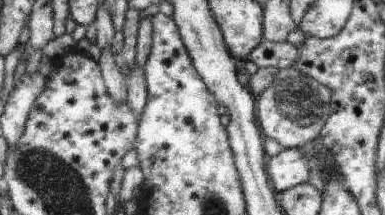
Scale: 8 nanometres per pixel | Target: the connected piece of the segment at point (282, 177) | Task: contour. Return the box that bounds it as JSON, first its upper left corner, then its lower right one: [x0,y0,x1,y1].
[270,148,310,194]

